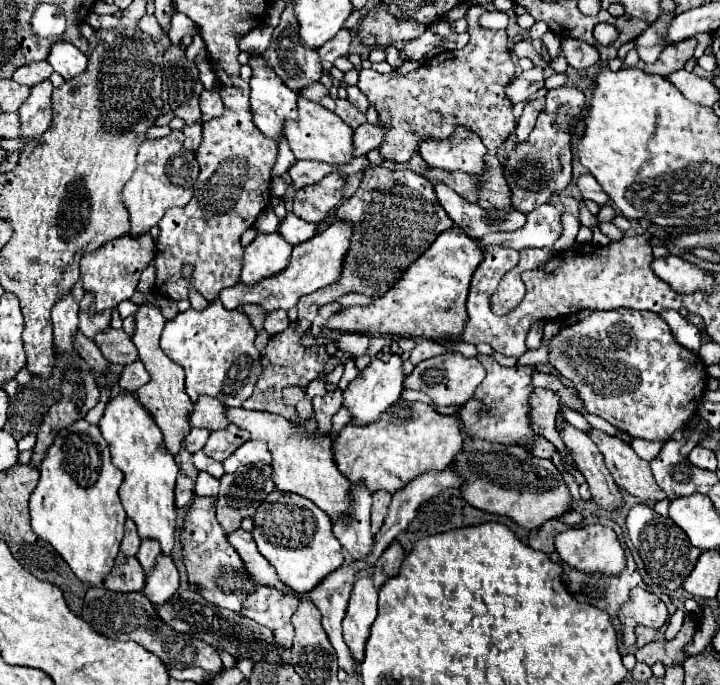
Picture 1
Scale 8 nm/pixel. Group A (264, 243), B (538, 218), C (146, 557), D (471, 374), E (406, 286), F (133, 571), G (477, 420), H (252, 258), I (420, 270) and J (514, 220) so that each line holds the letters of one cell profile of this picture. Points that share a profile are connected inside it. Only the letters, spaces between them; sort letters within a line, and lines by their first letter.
A H
B
C
D
E I
F
G
J

